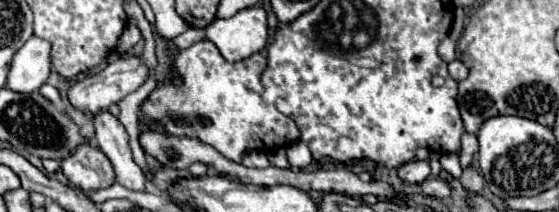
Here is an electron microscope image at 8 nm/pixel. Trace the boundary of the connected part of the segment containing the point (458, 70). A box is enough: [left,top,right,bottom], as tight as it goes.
[449,60,469,80]

